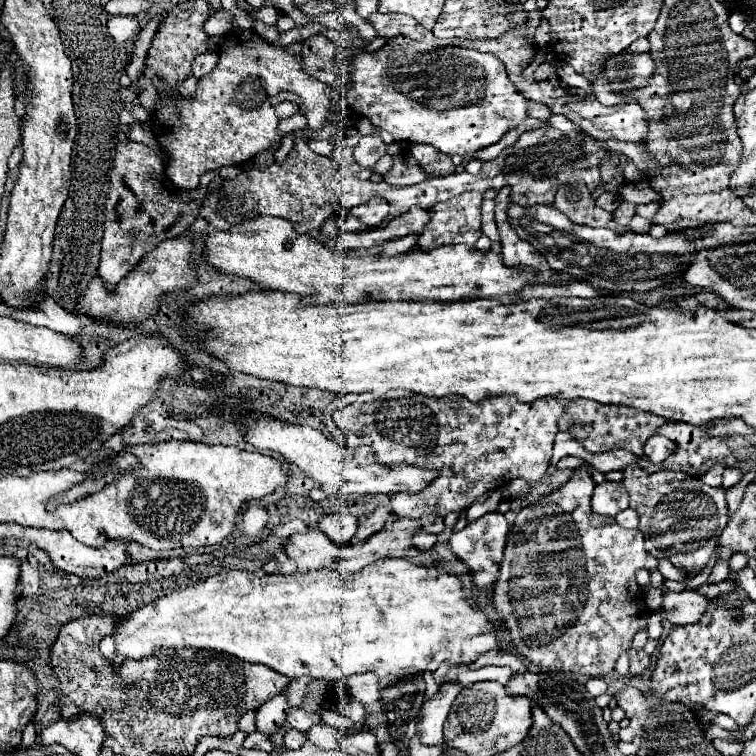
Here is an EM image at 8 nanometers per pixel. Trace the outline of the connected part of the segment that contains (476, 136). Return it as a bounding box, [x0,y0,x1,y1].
[345,37,527,155]

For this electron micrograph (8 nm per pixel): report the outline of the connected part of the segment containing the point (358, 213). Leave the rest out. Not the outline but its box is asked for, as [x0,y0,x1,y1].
[351,197,391,225]

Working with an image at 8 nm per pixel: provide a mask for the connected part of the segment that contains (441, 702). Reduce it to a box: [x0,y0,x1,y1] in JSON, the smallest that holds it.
[419,681,463,747]

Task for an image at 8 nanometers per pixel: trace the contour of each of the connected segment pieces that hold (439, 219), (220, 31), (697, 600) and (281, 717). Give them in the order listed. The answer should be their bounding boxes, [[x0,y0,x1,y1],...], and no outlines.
[[415,193,483,249],[205,7,235,37],[663,591,717,625],[257,691,291,737]]

